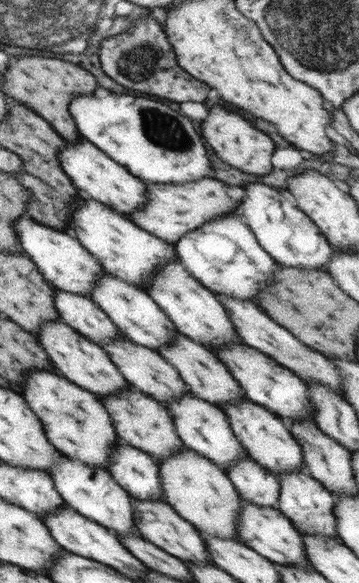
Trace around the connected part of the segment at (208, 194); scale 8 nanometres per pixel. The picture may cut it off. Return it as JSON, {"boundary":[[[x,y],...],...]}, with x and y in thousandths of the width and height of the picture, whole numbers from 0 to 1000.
{"boundary":[[[582,304],[496,316],[407,312],[409,348],[376,362],[362,379],[432,407],[485,420],[526,396],[599,379],[604,372],[663,364],[671,345],[655,345],[632,331],[632,314]]]}

